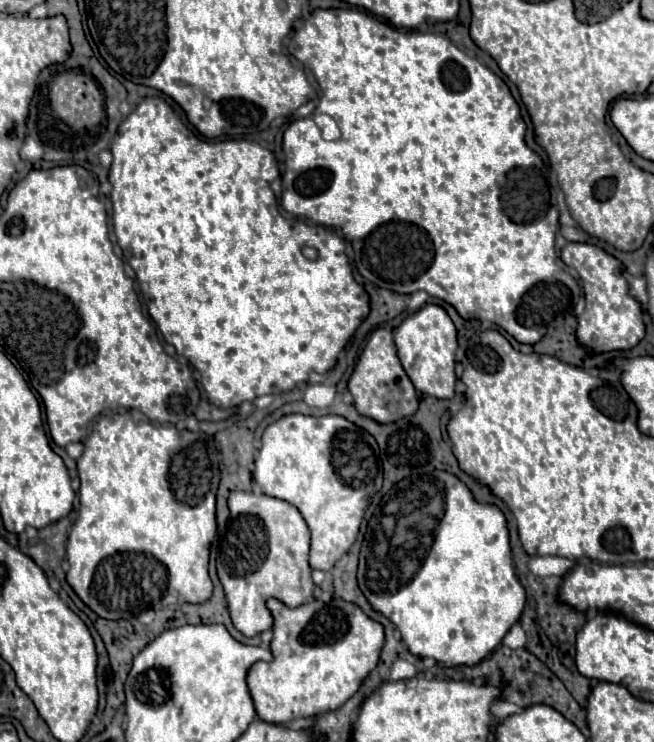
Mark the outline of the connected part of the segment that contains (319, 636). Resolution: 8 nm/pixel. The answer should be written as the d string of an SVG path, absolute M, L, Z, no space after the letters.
M268 599L266 607L274 617L274 627L272 627L274 635L270 641L270 651L274 659L270 663L254 663L248 669L246 677L248 691L256 707L256 715L262 721L284 725L294 719L316 717L320 713L334 711L358 691L362 679L376 667L380 659L380 649L384 645L384 629L380 623L368 619L358 605L338 599L338 613L336 613L336 601L330 603L310 601L308 605L290 609L278 599Z

